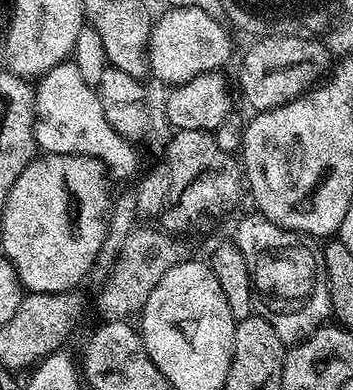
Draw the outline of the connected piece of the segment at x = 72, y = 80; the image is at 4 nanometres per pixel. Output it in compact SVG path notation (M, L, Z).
M73 60L60 63L52 72L53 78L54 122L46 122L43 126L41 123L41 149L47 154L83 154L89 158L98 158L113 177L115 174L118 178L133 179L139 173L135 143L117 134L112 124L108 124L108 116L104 116L97 89L90 86L84 76L80 76L80 68L76 68Z

